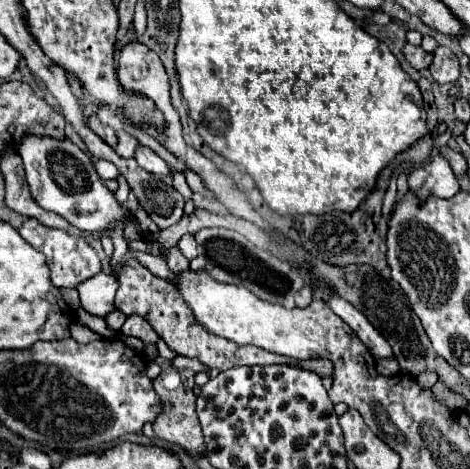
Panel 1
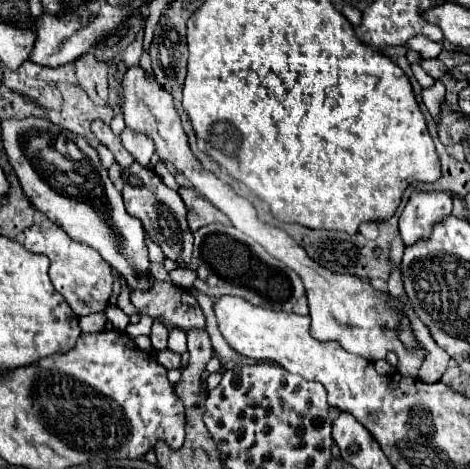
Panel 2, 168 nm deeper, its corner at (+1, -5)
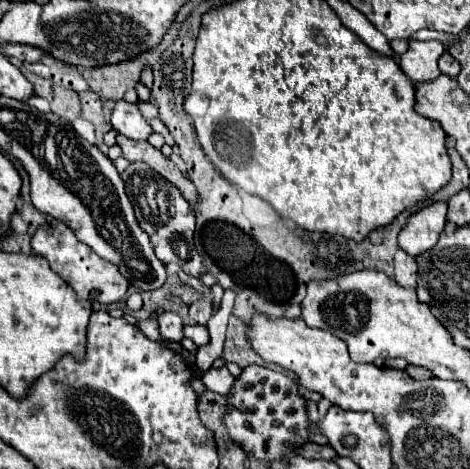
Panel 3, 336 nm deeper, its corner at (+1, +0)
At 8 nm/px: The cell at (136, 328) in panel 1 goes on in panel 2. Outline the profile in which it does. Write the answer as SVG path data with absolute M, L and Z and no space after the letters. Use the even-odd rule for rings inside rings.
M154 322L152 326L152 334L150 334L152 346L156 350L166 350L166 342L168 342L168 328L162 322Z

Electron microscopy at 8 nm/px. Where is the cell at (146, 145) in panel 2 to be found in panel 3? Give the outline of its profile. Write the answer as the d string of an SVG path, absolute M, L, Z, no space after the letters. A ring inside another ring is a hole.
M120 99L112 109L112 127L134 141L148 139L148 135L152 133L148 121L138 111L138 105L124 99Z

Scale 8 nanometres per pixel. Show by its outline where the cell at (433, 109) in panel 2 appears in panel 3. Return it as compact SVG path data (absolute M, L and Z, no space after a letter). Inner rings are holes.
M410 41L408 51L402 55L400 67L412 83L432 81L440 75L438 59L444 53L440 41Z

